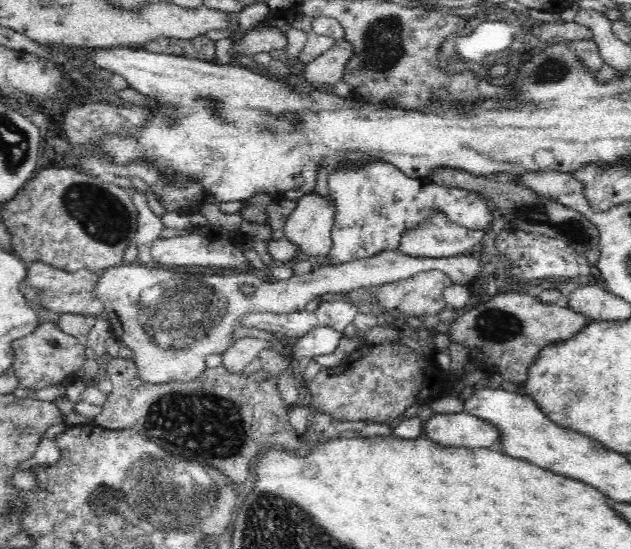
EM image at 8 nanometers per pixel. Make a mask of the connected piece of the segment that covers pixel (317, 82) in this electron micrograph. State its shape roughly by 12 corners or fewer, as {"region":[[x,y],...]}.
{"region":[[339,40],[304,64],[300,76],[314,88],[332,89],[354,53]]}

